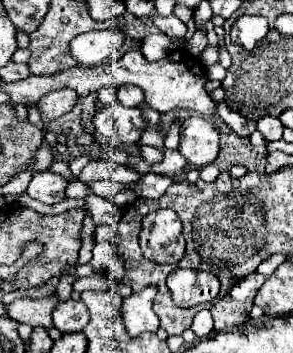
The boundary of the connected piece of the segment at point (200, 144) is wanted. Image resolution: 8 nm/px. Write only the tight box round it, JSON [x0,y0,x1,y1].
[179,117,219,167]

